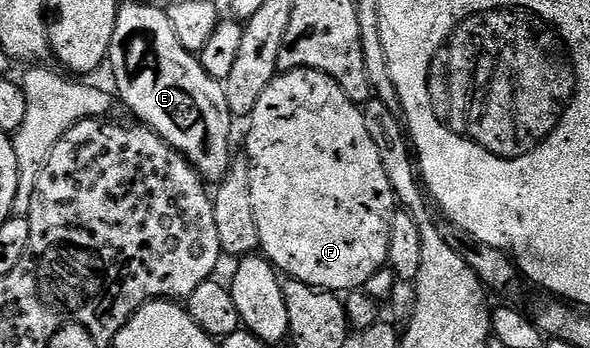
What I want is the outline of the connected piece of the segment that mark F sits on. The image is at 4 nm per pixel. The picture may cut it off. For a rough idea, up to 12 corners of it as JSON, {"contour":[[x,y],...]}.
{"contour":[[313,69],[249,117],[262,254],[323,291],[388,266],[360,104]]}

